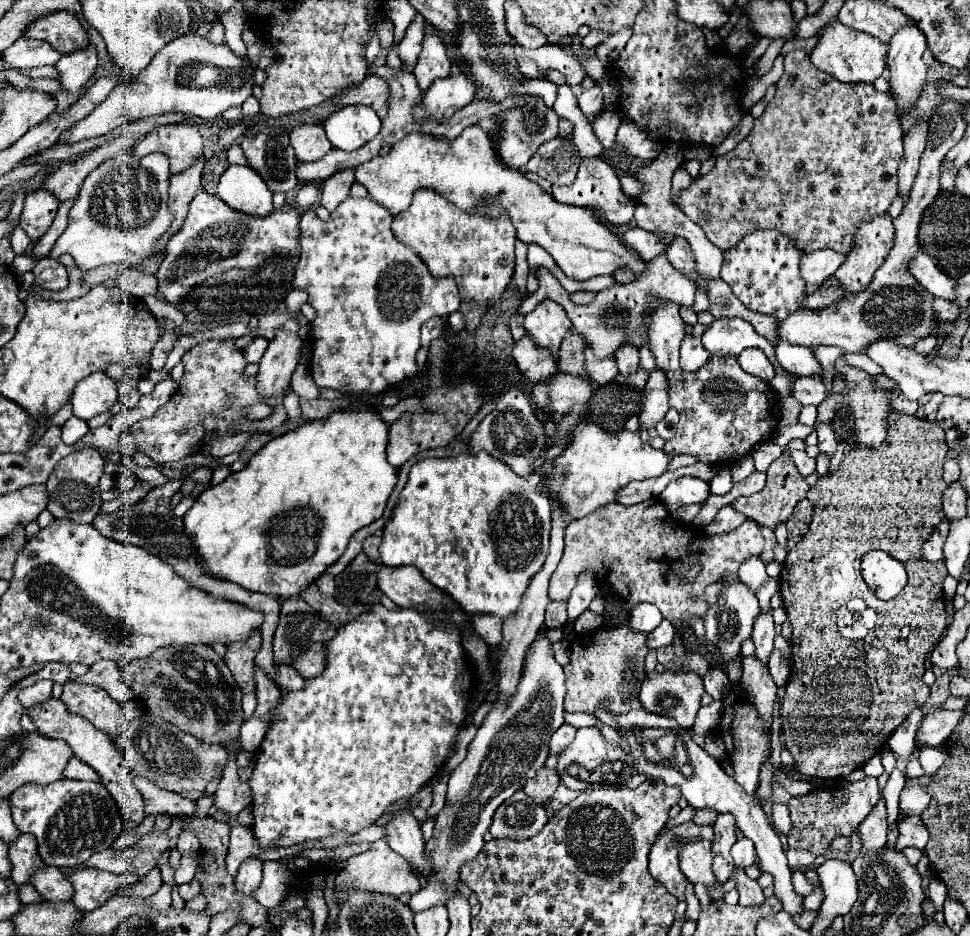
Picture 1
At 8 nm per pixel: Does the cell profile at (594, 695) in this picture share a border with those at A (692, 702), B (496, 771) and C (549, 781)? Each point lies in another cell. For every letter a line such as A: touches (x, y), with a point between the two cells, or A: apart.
A: touches (640, 689)
B: touches (565, 687)
C: apart

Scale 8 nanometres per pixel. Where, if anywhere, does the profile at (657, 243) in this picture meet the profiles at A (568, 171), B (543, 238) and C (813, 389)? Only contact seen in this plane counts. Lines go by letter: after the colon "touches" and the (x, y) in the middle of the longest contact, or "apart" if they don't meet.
A: apart
B: touches (631, 250)
C: apart

